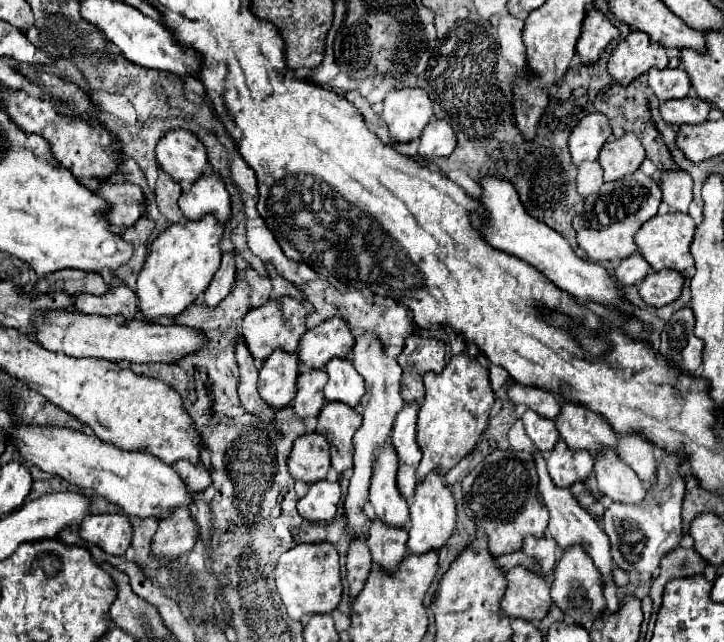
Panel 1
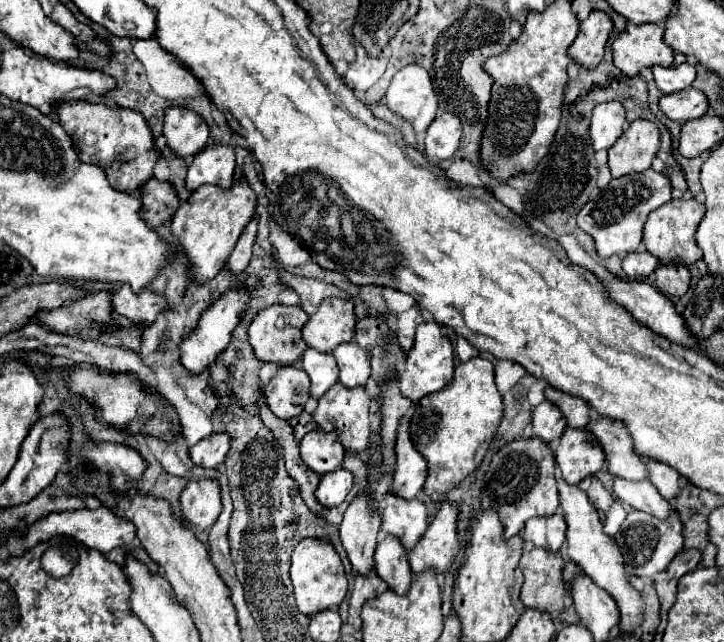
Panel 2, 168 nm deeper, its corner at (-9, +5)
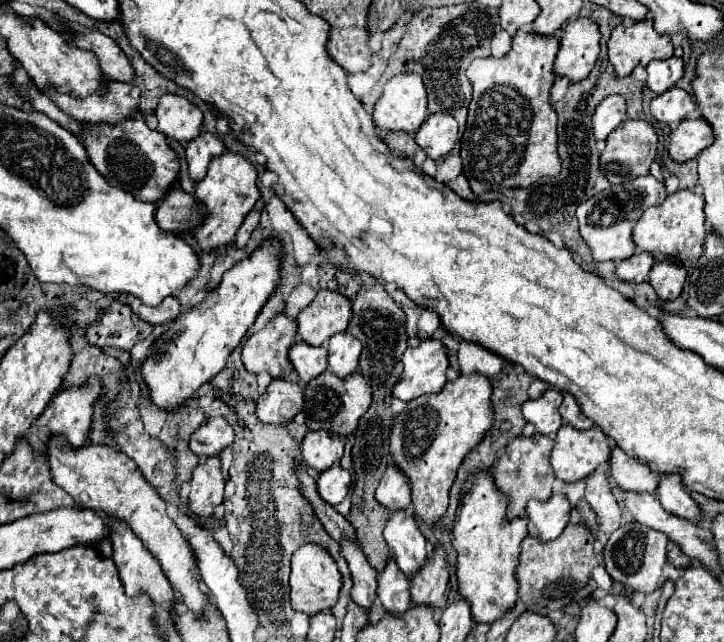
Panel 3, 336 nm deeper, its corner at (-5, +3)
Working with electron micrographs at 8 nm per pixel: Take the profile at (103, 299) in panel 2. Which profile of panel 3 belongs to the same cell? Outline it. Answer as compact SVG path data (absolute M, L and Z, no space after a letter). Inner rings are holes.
M113 301L101 319L87 331L87 341L97 347L117 347L129 351L135 343L147 339L153 325L139 319L129 305Z

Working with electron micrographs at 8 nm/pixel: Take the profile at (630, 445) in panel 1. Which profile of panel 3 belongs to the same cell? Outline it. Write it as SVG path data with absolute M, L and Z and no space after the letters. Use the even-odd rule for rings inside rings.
M665 475L659 483L659 491L655 493L659 497L661 507L671 513L677 515L681 519L693 521L695 525L701 525L703 513L701 507L691 499L691 495L685 491L681 477L679 475Z

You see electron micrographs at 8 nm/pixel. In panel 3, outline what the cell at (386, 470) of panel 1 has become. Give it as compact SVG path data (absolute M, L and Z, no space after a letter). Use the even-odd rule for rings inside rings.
M393 511L383 537L393 553L393 559L407 577L415 575L425 565L427 541L419 531L413 515L407 515L405 511Z

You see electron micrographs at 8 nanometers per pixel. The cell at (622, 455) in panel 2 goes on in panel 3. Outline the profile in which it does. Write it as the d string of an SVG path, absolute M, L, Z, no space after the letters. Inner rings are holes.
M619 447L611 451L611 477L623 491L635 493L655 493L659 487L661 475L651 471L649 465L627 457Z

